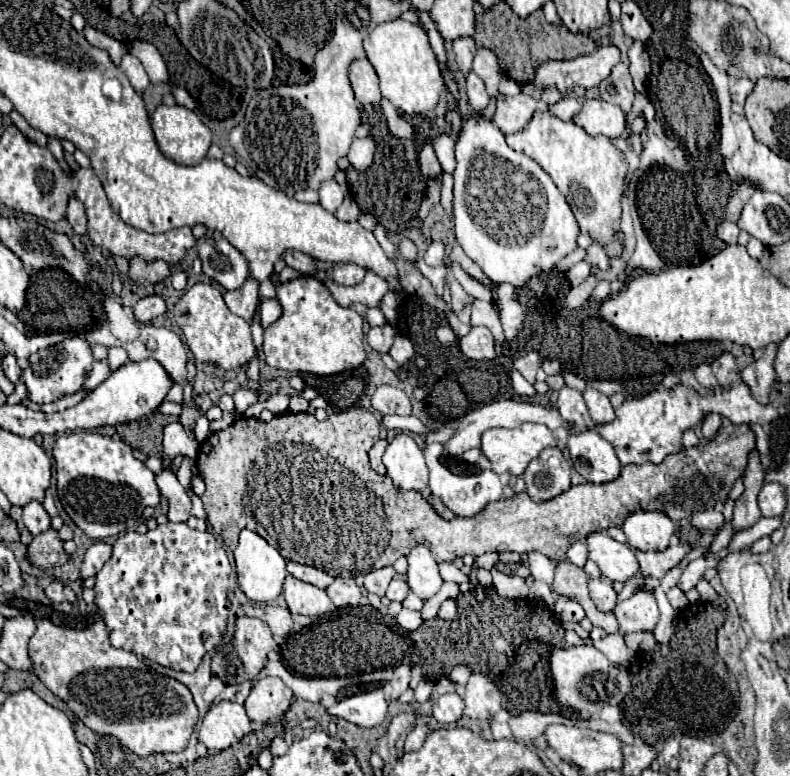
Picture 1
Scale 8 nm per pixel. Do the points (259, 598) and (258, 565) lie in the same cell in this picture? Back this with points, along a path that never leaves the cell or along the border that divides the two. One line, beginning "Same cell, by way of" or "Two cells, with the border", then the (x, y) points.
Same cell, by way of (259, 582)

